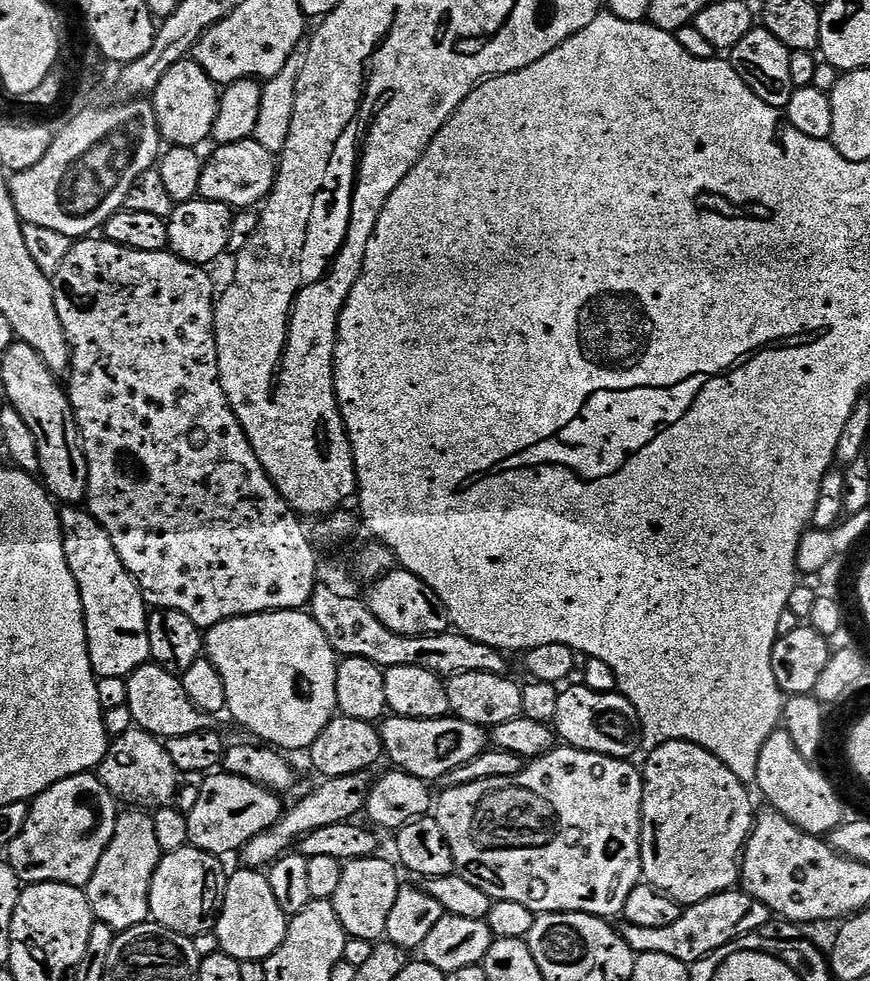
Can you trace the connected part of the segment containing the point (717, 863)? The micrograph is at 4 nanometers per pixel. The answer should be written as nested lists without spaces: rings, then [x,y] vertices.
[[[671,740],[660,744],[657,748],[647,753],[648,761],[642,764],[642,779],[644,781],[644,793],[642,794],[642,822],[640,823],[640,870],[643,879],[651,884],[653,888],[671,896],[677,904],[689,906],[701,903],[704,899],[718,895],[722,892],[735,889],[742,876],[742,853],[744,845],[748,843],[752,835],[754,823],[754,811],[752,812],[752,800],[748,797],[745,781],[736,777],[712,752],[706,751],[702,746],[691,744],[688,740]]]

